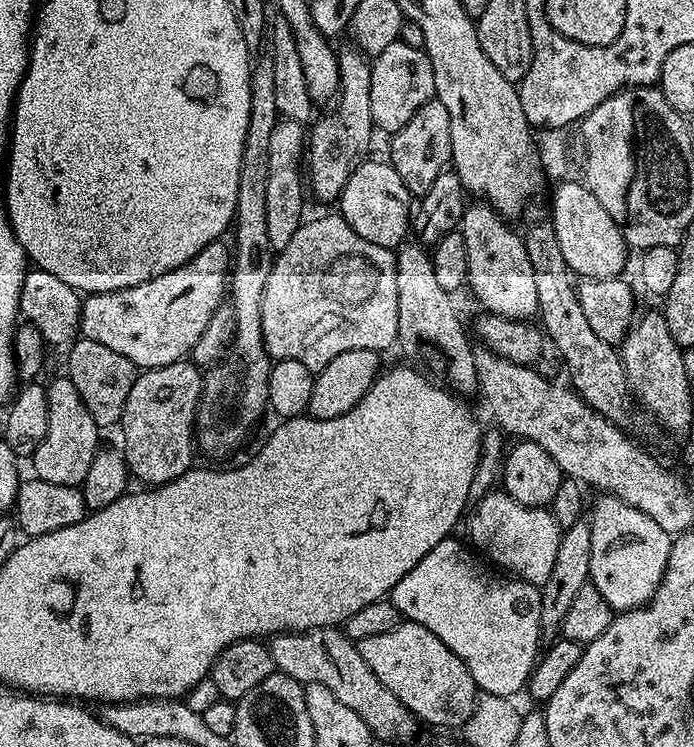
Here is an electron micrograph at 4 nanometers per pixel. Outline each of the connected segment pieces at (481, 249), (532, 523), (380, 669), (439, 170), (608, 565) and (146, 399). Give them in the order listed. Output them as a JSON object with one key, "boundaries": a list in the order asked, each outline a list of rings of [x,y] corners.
{"boundaries":[[[[472,202],[465,207],[464,217],[458,228],[464,233],[466,258],[468,259],[467,287],[472,288],[474,295],[480,299],[485,313],[494,316],[505,316],[510,320],[532,320],[539,310],[538,289],[534,276],[534,266],[530,264],[529,255],[524,245],[524,237],[519,231],[511,228],[509,221],[483,202]]],[[[493,490],[486,493],[471,512],[467,517],[468,536],[495,567],[537,586],[544,585],[546,578],[550,578],[550,570],[554,570],[554,558],[558,558],[562,531],[551,511],[548,508],[527,508],[522,506],[522,502],[514,502],[507,492]]],[[[401,622],[386,634],[358,641],[366,666],[374,670],[378,682],[411,710],[417,721],[436,728],[463,729],[478,699],[478,689],[470,670],[426,626]]],[[[430,99],[426,106],[421,106],[402,126],[402,130],[391,133],[388,144],[387,163],[398,170],[398,178],[406,182],[406,186],[411,190],[413,197],[419,198],[434,186],[438,174],[442,174],[452,163],[452,147],[450,146],[450,113],[446,106],[438,99]]],[[[597,495],[596,505],[590,508],[590,583],[606,598],[613,613],[629,612],[635,608],[643,608],[658,590],[662,582],[662,574],[666,574],[666,562],[670,558],[673,537],[654,518],[646,518],[642,510],[634,510],[634,506],[624,504],[617,496]]],[[[188,358],[137,375],[134,386],[130,386],[130,398],[126,398],[118,431],[124,435],[122,451],[129,473],[144,483],[141,485],[165,484],[193,467],[194,421],[201,391],[201,369]]]]}

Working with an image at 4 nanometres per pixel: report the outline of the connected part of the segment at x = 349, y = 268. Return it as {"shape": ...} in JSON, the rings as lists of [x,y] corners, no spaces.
{"shape":[[[333,214],[310,220],[301,223],[294,238],[290,238],[273,259],[260,305],[264,349],[268,355],[273,361],[302,362],[302,366],[315,374],[338,358],[338,354],[346,354],[346,350],[383,353],[384,348],[397,343],[398,274],[396,252],[391,248],[374,246],[374,242],[366,242],[366,238],[358,238],[343,216]]]}

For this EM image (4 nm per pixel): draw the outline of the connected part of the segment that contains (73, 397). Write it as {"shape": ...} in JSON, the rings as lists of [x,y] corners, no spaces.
{"shape":[[[60,374],[57,380],[47,381],[46,387],[50,419],[46,425],[46,438],[42,438],[38,450],[30,457],[30,464],[36,471],[33,472],[35,479],[58,482],[58,486],[79,486],[84,483],[97,448],[101,447],[102,432],[96,427],[94,418],[90,418],[90,410],[86,410],[82,394],[78,394],[67,374]]]}

